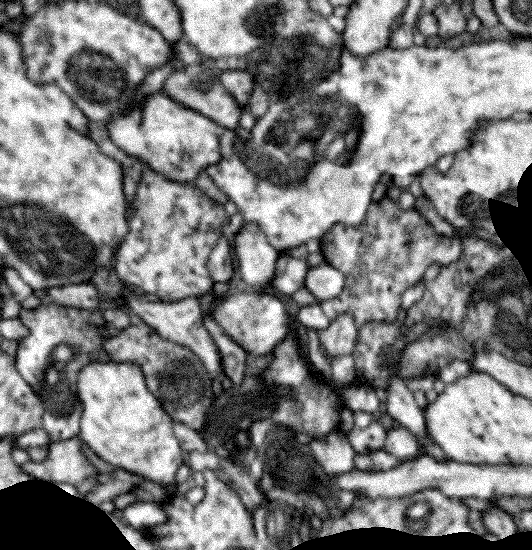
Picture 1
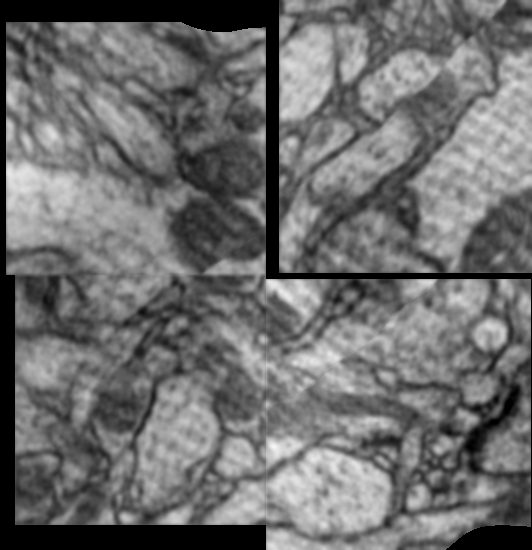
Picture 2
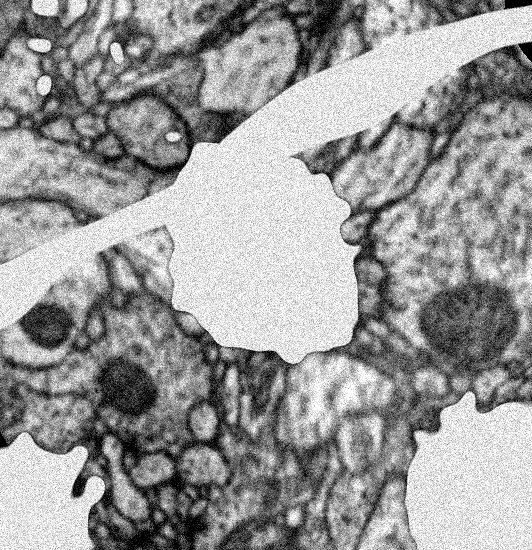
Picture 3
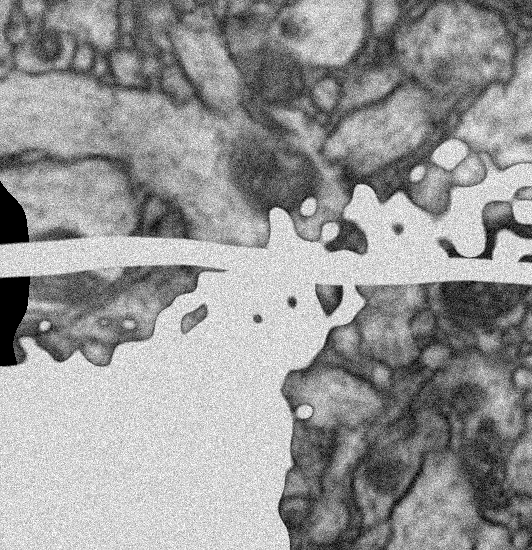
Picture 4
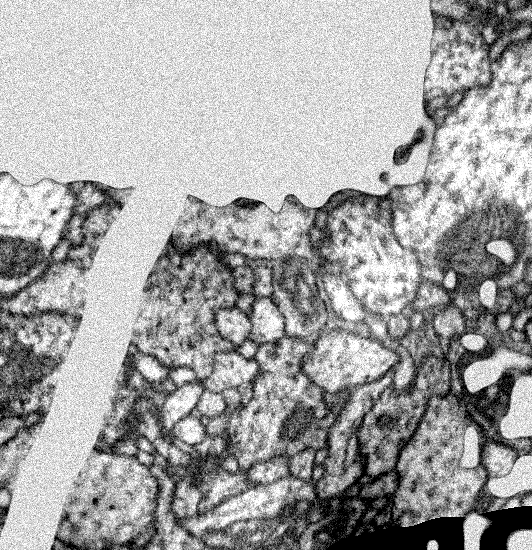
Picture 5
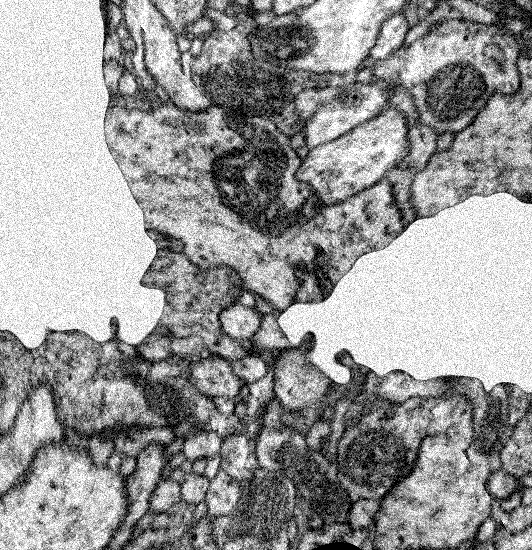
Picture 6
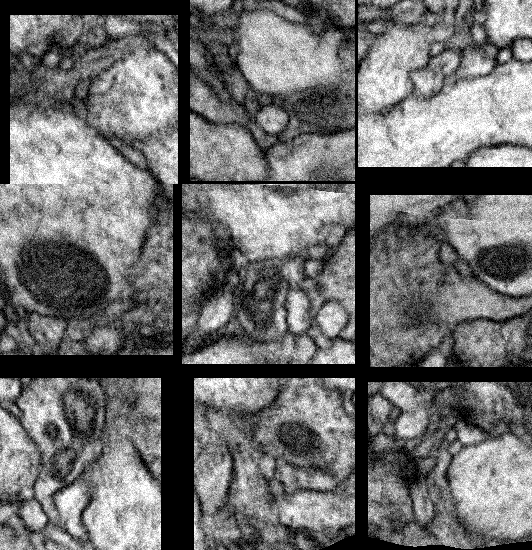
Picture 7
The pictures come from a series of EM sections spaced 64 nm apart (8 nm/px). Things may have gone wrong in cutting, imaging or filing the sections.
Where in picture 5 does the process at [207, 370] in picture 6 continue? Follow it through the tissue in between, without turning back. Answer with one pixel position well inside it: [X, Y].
[231, 369]

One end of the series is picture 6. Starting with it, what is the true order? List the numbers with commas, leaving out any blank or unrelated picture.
6, 1, 2, 4, 5, 7, 3

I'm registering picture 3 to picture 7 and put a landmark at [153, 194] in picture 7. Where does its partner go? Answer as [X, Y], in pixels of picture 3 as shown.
[376, 232]

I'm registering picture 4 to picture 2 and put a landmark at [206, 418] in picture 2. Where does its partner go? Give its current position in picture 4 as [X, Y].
[469, 507]

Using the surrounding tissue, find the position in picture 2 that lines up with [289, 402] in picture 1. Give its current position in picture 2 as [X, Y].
[525, 448]

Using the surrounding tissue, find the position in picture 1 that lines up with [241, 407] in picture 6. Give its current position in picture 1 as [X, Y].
[324, 363]

